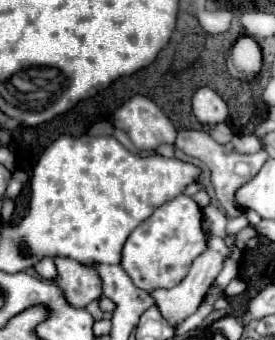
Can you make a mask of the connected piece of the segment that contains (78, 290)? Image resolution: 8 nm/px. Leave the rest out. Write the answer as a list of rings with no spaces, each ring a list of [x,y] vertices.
[[[55,256],[57,266],[57,286],[63,290],[63,296],[69,306],[85,308],[89,302],[101,298],[101,280],[97,280],[97,272],[79,264],[77,260]]]

